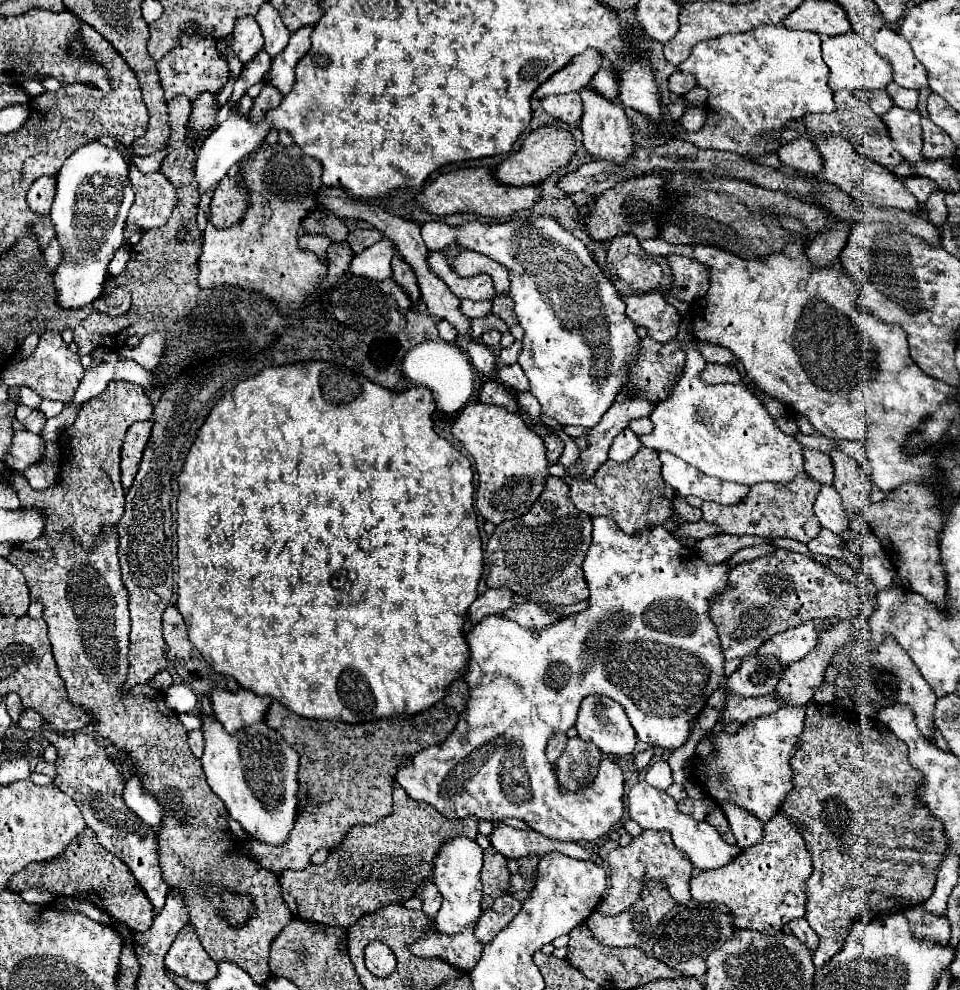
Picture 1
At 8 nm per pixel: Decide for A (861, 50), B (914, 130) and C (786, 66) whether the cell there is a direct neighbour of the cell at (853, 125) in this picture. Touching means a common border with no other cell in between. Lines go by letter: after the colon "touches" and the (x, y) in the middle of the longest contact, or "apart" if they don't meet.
A: touches (844, 90)
B: touches (892, 138)
C: touches (822, 112)

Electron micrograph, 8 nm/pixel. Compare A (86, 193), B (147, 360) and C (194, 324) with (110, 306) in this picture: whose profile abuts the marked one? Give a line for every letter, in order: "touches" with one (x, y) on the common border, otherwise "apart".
A: touches (94, 301)
B: apart
C: touches (123, 311)

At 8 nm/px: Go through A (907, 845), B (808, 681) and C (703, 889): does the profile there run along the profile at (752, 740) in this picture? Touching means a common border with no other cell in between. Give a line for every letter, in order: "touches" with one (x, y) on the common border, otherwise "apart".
A: touches (791, 757)
B: touches (794, 705)
C: touches (772, 817)

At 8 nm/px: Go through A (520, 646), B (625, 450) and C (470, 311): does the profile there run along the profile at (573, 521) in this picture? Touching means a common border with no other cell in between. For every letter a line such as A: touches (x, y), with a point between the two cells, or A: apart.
A: touches (584, 558)
B: apart
C: apart

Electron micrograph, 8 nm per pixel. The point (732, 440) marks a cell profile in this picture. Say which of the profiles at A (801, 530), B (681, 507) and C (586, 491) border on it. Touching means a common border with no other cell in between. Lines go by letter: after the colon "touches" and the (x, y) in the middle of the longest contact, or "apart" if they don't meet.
A: touches (776, 482)
B: apart
C: touches (651, 447)

